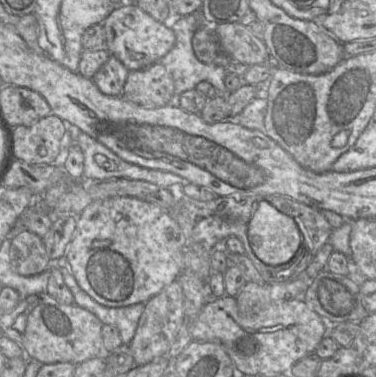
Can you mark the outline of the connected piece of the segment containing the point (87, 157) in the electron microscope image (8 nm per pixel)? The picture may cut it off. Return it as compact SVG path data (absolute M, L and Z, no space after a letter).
M68 127L71 143L76 142L84 154L83 180L107 181L112 179L131 179L147 181L157 186L175 189L187 181L171 172L144 168L121 159L108 147L81 131Z

